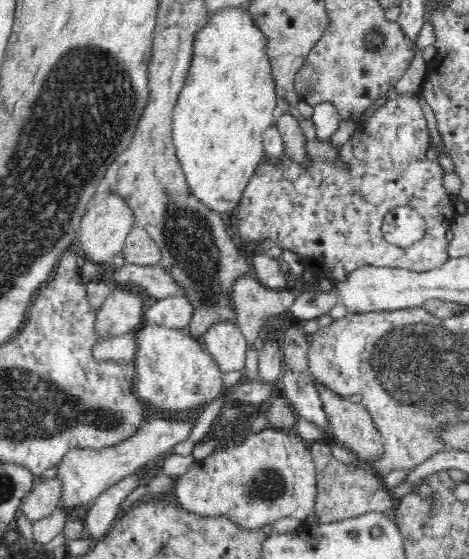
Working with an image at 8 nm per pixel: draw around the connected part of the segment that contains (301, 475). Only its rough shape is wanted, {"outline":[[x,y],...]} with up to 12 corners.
{"outline":[[263,429],[190,466],[175,497],[262,528],[315,512],[316,462]]}

